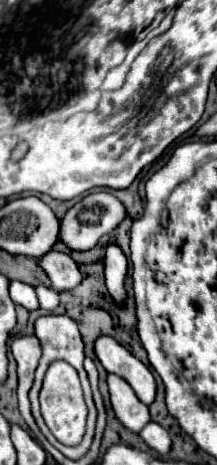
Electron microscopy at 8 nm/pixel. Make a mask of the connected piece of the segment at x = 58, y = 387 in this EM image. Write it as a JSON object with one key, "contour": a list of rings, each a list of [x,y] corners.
{"contour":[[[55,360],[45,374],[39,400],[41,400],[43,420],[49,426],[51,434],[67,446],[77,446],[77,442],[81,442],[85,434],[85,420],[87,420],[87,406],[83,402],[83,392],[81,392],[77,370],[63,360]]]}

